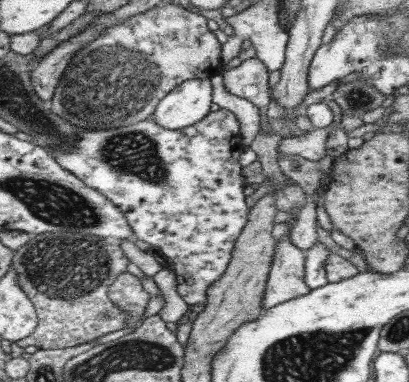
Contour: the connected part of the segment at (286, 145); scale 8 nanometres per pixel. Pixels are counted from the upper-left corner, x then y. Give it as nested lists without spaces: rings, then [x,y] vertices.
[[[330,125],[327,127],[315,128],[312,131],[292,138],[282,138],[279,143],[279,154],[296,154],[308,161],[322,161],[326,156],[326,142],[328,136],[332,134]]]

